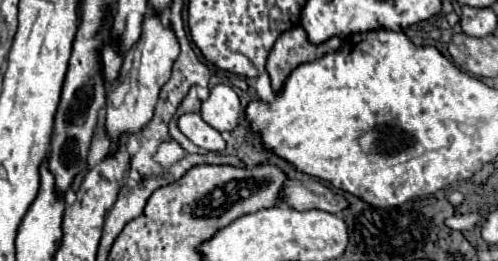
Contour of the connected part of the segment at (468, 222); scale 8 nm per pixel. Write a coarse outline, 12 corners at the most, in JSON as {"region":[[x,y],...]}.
{"region":[[478,213],[454,215],[446,221],[450,229],[472,231],[478,221]]}

